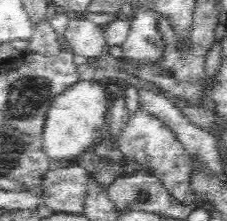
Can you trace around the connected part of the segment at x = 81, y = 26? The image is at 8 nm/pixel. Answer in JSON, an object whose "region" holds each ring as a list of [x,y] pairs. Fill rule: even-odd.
{"region":[[[71,16],[64,37],[73,55],[92,60],[107,51],[103,28],[86,17]]]}

